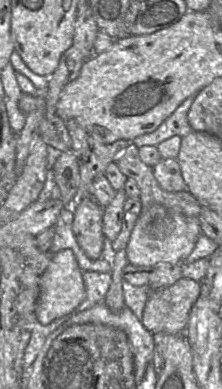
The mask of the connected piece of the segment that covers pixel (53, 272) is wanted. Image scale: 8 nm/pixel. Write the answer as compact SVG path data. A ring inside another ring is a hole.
M66 249L52 255L40 281L36 320L46 325L63 316L72 316L84 295L82 271L74 253Z

